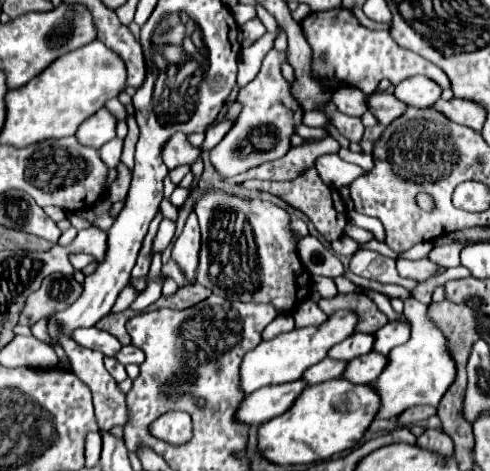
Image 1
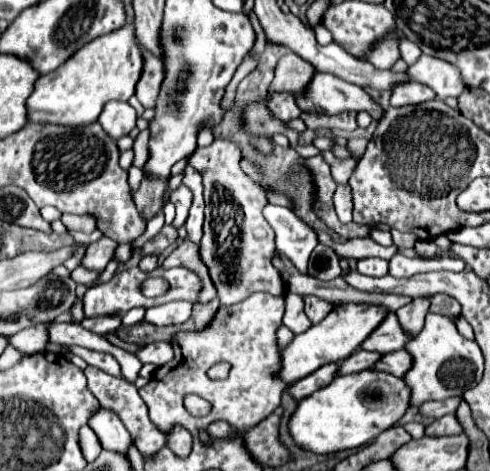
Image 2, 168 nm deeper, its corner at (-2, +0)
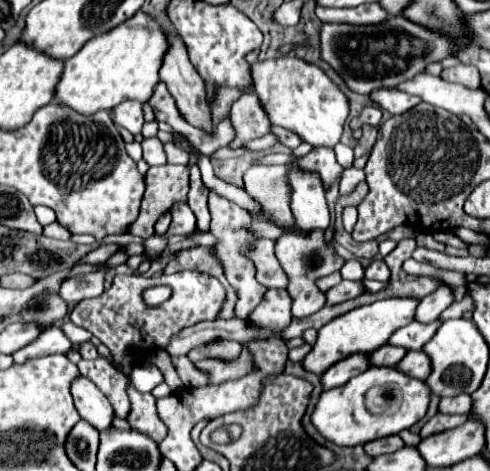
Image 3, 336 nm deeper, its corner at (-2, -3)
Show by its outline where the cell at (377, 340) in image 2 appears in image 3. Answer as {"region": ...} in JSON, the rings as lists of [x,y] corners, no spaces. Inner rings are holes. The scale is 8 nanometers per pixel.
{"region":[[[417,321],[397,329],[397,333],[393,333],[393,337],[389,337],[389,345],[401,345],[403,349],[409,349],[409,351],[419,351],[437,331],[437,327],[441,325],[441,321],[433,321],[433,323],[427,323],[427,325],[421,325]]]}

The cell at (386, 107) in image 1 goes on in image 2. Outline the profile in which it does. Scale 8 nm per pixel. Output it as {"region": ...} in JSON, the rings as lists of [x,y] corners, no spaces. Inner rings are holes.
{"region":[[[315,72],[311,82],[301,94],[295,94],[295,102],[301,108],[301,112],[315,112],[315,114],[341,114],[341,112],[369,112],[375,120],[383,116],[383,110],[379,104],[371,100],[371,96],[355,86],[349,84],[333,74],[321,74]]]}

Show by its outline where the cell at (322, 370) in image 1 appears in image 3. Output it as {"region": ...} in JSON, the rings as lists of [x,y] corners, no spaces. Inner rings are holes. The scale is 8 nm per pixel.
{"region":[[[383,345],[381,349],[375,349],[369,355],[369,361],[373,361],[375,367],[393,367],[393,365],[397,365],[403,359],[405,353],[407,353],[407,349],[403,349],[403,347]]]}

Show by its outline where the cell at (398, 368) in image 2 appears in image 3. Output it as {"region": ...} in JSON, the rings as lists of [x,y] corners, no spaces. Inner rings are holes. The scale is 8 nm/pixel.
{"region":[[[409,351],[401,365],[397,365],[397,369],[401,369],[401,373],[409,375],[409,377],[417,377],[417,379],[425,379],[431,373],[431,361],[423,351]]]}

